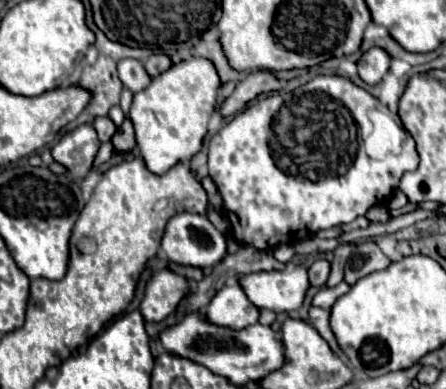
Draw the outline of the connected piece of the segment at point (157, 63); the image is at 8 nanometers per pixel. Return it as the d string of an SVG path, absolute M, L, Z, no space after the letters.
M154 54L146 60L144 66L146 66L146 72L154 78L154 76L160 76L162 72L166 72L172 66L172 60L166 54Z

